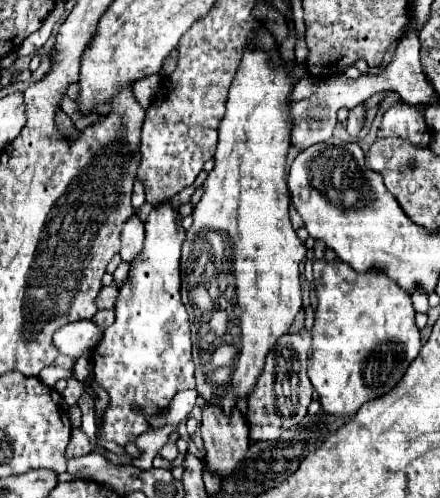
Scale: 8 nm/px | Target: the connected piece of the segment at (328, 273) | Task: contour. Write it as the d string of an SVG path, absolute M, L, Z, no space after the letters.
M317 259L313 261L313 273L319 305L315 309L315 325L311 329L313 345L309 355L309 379L317 389L325 411L335 415L355 415L363 403L391 391L407 371L409 363L417 357L421 339L415 325L415 309L409 293L391 283L391 279L381 271L357 273L341 259Z

